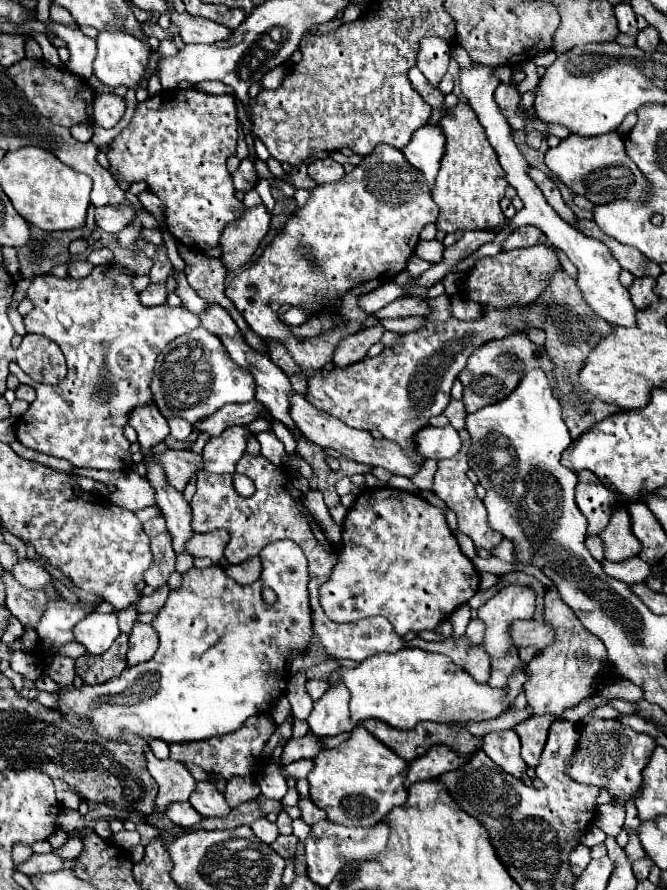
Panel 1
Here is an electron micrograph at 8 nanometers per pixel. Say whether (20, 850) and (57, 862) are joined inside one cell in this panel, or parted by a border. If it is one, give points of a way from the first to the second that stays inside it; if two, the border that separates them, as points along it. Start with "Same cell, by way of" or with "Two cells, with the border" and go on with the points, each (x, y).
Two cells, with the border (16, 866), (25, 864), (27, 861), (29, 861), (29, 859), (31, 859), (31, 857), (33, 857), (34, 854)

